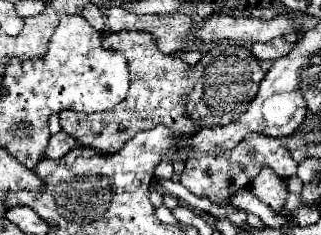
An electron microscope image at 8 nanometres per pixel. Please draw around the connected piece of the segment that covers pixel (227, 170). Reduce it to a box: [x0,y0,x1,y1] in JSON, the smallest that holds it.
[180,133,298,205]

